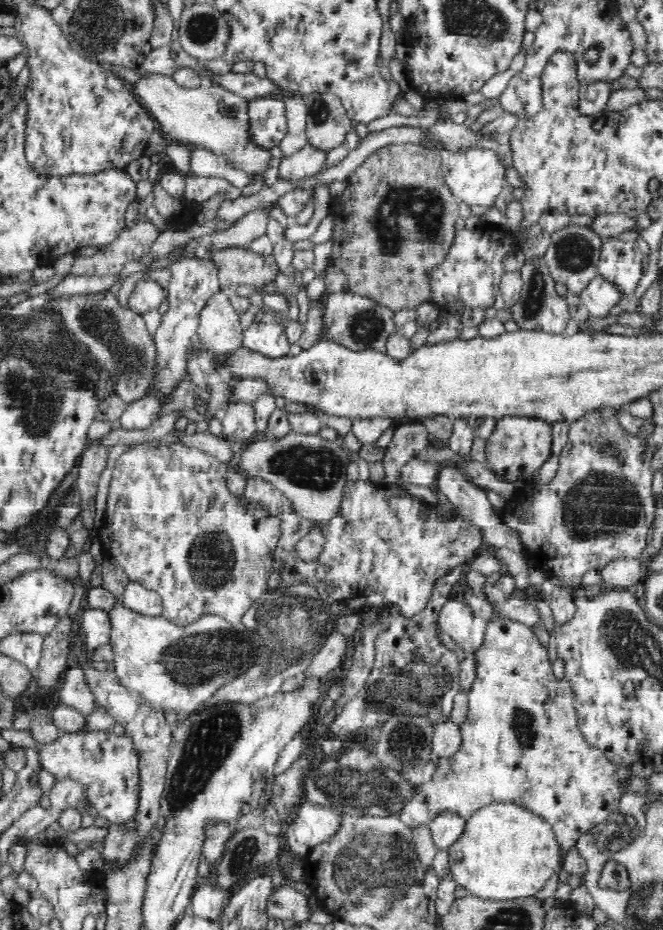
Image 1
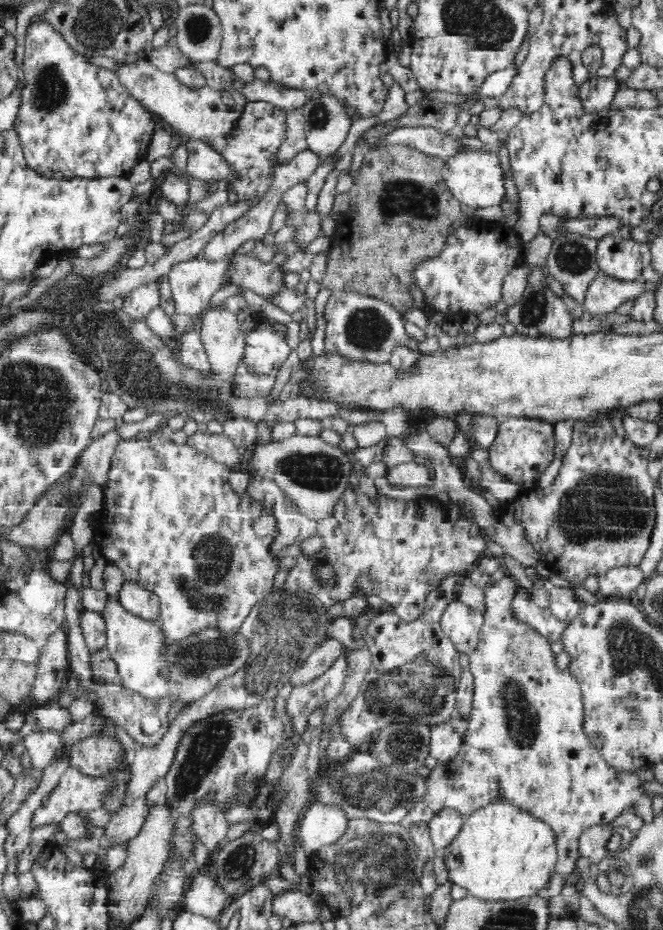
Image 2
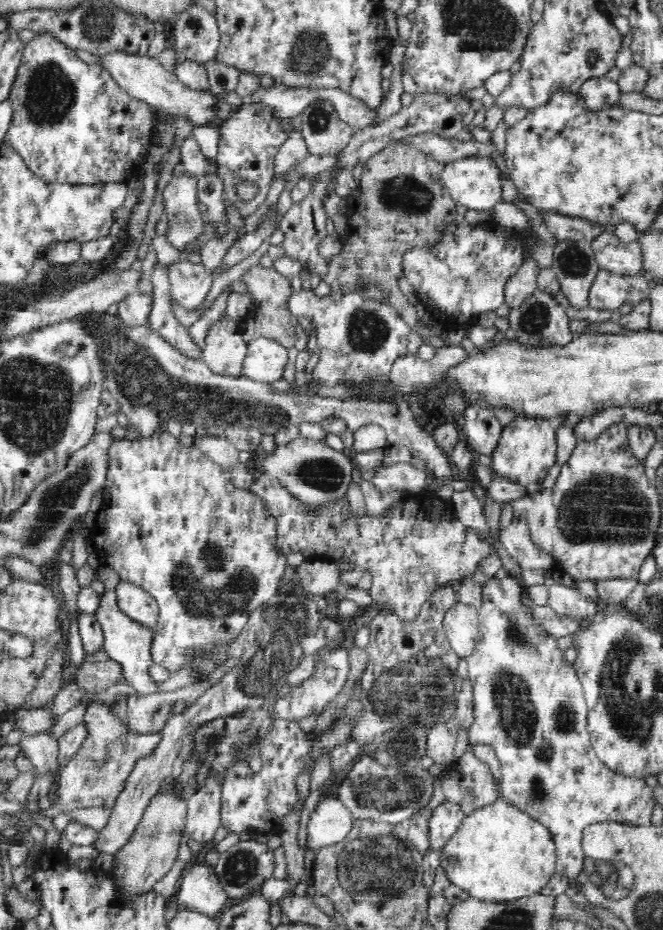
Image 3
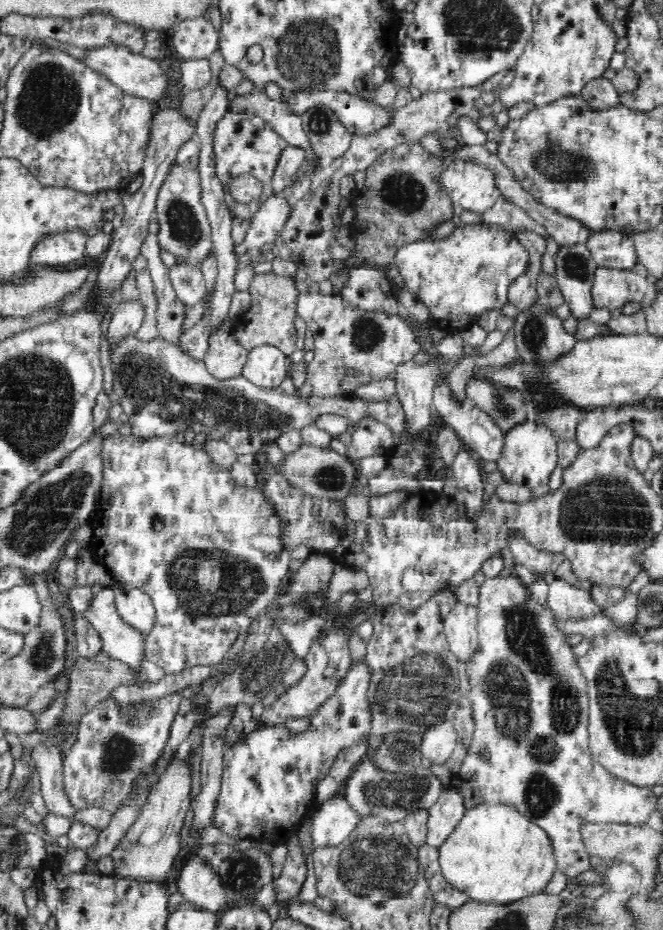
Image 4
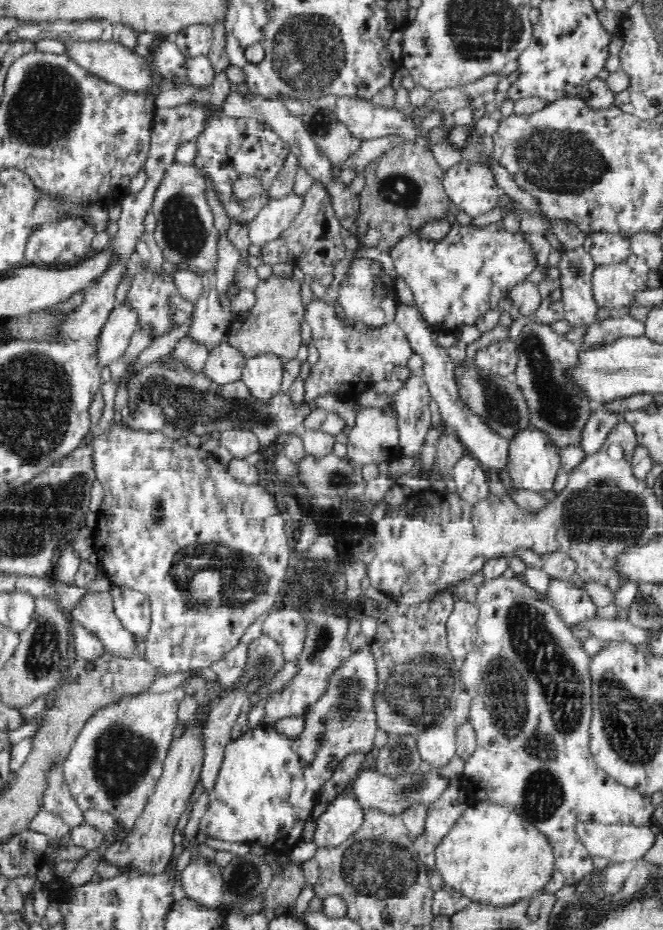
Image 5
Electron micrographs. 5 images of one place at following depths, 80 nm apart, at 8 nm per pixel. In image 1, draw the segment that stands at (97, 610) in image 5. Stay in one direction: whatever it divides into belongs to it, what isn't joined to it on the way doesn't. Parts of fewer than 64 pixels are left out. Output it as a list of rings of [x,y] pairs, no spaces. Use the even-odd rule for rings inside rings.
[[[118,602],[108,613],[112,623],[109,641],[114,656],[112,672],[128,692],[138,693],[143,702],[162,711],[173,710],[179,715],[192,713],[198,706],[206,704],[225,683],[248,672],[262,660],[259,657],[260,636],[241,620],[232,623],[218,613],[204,613],[180,625],[164,614],[140,614],[126,608],[122,602]]]

